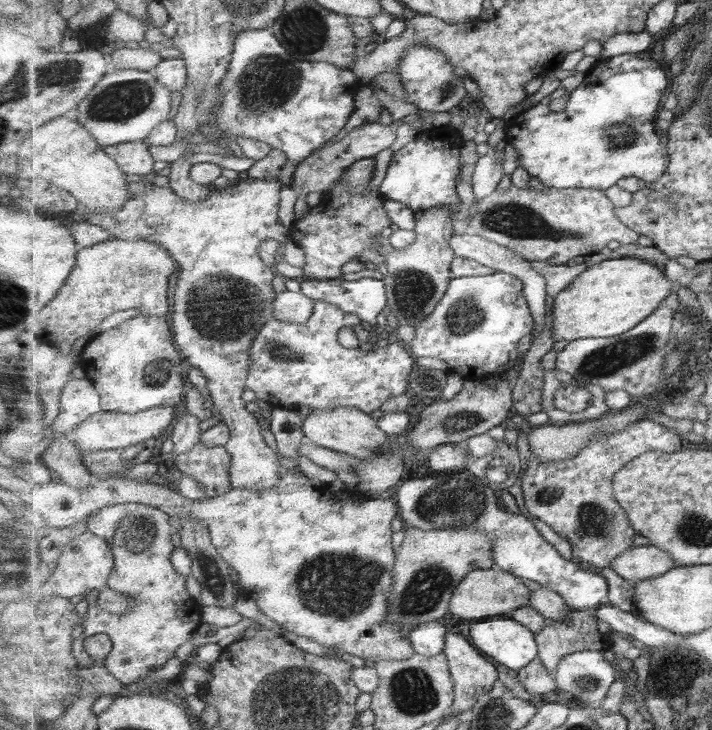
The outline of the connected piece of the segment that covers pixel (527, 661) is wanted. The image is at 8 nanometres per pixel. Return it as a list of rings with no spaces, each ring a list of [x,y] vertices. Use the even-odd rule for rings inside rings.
[[[499,615],[489,617],[489,620],[469,622],[469,624],[473,644],[481,652],[491,656],[499,665],[503,665],[507,669],[519,672],[531,665],[539,656],[540,646],[536,641],[537,634],[510,616]]]

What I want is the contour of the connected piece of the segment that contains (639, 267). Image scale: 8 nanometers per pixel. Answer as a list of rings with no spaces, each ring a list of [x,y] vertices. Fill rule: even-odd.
[[[624,256],[591,265],[554,297],[554,340],[611,338],[629,332],[655,313],[673,292],[671,280],[663,271],[653,262]]]

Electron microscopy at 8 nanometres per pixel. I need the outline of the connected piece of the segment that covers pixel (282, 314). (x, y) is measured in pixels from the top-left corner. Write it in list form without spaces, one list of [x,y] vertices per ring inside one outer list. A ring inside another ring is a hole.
[[[284,291],[276,298],[274,318],[287,323],[302,325],[313,316],[315,301],[300,291]]]

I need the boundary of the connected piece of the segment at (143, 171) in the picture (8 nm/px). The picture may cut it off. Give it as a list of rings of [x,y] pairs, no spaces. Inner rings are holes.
[[[143,141],[125,142],[104,147],[107,154],[116,159],[126,174],[153,177],[156,158],[153,158],[149,145]]]

